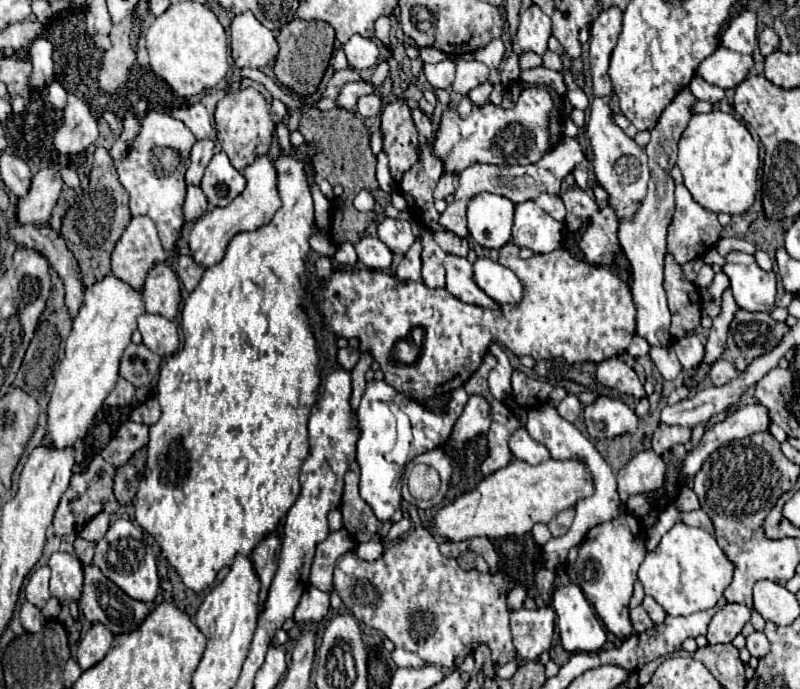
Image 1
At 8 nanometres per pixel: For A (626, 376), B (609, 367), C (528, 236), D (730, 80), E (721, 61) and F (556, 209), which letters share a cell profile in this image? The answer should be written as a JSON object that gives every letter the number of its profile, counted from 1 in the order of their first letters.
{"A":1,"B":1,"C":2,"D":3,"E":3,"F":4}

